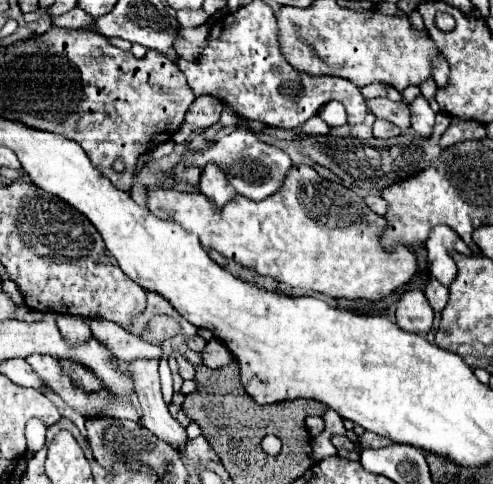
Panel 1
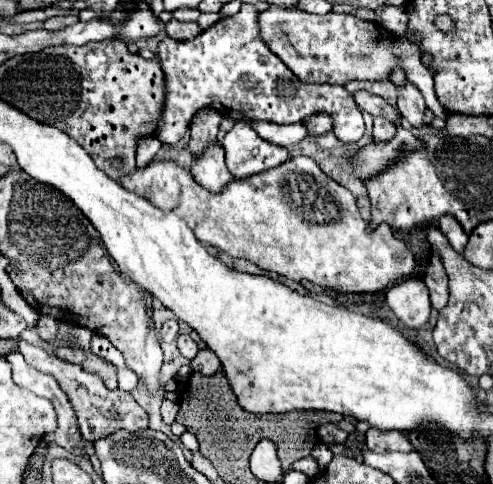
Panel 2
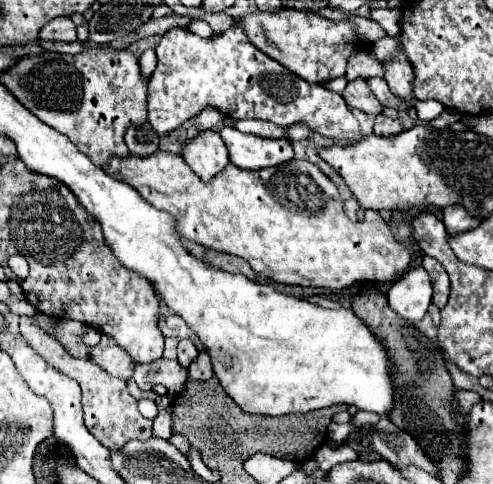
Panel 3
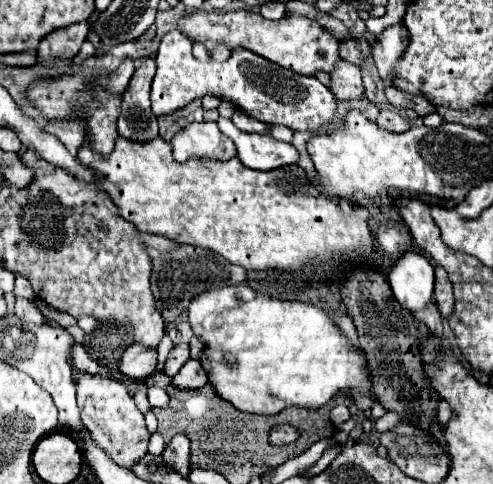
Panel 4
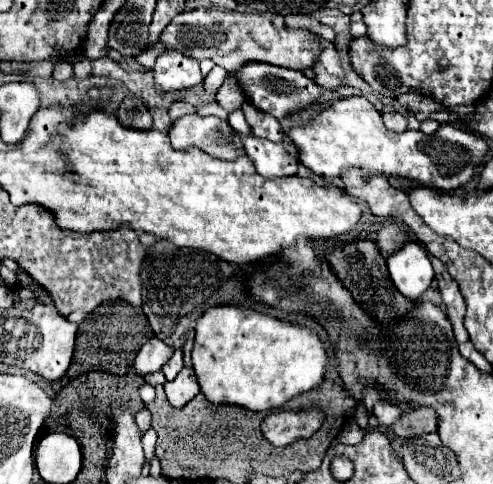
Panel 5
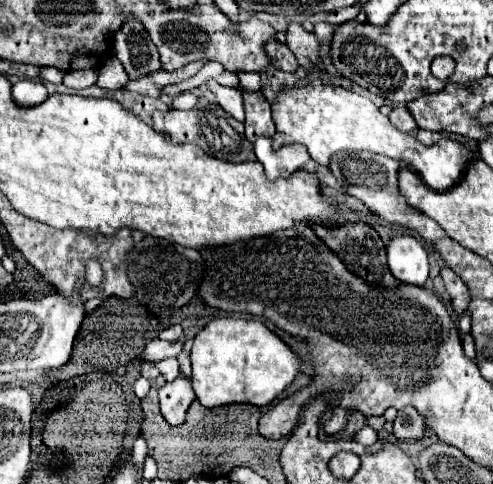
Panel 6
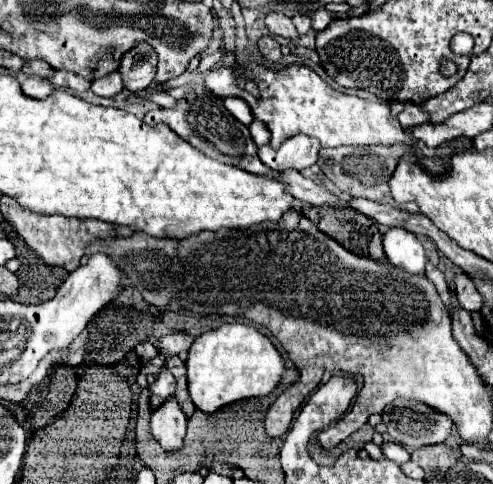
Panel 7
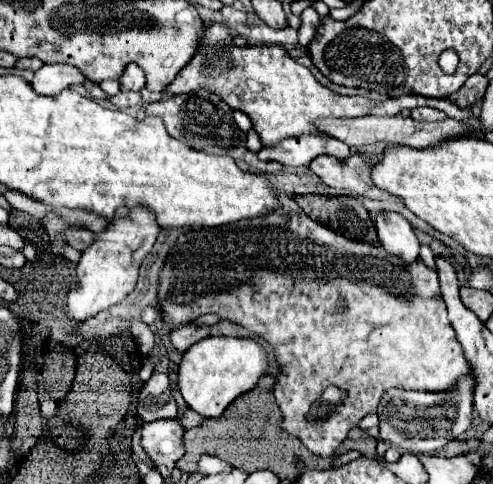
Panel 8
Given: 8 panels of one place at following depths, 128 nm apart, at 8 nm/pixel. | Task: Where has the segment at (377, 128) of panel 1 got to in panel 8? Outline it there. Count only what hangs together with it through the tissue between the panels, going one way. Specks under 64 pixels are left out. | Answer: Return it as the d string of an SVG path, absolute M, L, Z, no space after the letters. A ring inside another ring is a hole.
M414 108L410 110L410 118L414 120L422 120L422 122L434 122L434 120L444 120L446 114L434 108Z

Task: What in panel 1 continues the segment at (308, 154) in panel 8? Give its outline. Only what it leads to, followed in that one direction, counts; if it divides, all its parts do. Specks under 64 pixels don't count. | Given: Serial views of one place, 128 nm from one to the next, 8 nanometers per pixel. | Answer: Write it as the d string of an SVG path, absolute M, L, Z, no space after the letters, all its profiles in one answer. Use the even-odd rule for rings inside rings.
M240 122L238 124L238 130L234 130L232 134L226 134L222 136L220 140L212 142L210 146L202 148L202 150L186 150L182 156L180 156L180 162L178 164L184 164L184 166L198 166L200 170L206 168L208 162L214 162L218 164L228 182L234 186L234 190L248 198L248 200L254 200L254 202L260 202L272 194L276 194L286 176L288 176L288 170L292 168L292 160L288 158L286 152L282 152L280 148L272 146L272 144L266 144L266 142L260 142L248 128L246 128L246 122Z

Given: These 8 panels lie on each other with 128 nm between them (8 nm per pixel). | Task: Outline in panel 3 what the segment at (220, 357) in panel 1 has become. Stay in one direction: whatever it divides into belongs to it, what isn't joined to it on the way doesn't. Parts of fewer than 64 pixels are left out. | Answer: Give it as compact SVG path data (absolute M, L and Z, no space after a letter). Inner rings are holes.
M200 352L196 356L196 360L188 366L188 374L190 378L194 380L210 380L214 376L214 370L212 370L212 360L208 356L208 352Z

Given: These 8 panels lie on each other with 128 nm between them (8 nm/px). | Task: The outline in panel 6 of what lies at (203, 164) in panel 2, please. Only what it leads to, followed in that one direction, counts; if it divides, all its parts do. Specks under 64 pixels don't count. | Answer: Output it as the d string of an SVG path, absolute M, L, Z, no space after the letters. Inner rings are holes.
M202 102L200 108L182 112L182 110L168 110L168 112L154 112L154 130L168 134L174 144L198 144L208 156L224 160L224 162L244 162L256 160L252 152L252 142L244 136L244 124L234 120L226 114L216 102Z

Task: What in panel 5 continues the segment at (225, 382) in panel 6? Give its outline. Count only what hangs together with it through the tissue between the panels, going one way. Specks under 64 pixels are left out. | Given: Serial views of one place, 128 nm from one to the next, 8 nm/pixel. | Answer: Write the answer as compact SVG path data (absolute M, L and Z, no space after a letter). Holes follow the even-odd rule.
M210 306L196 320L194 372L202 394L216 404L236 404L254 412L284 406L294 396L318 390L330 366L324 340L302 324L292 324L252 308Z

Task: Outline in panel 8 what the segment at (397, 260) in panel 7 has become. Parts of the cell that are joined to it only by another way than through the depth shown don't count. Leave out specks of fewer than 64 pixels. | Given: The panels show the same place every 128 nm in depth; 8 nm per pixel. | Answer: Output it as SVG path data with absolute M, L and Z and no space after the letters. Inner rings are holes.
M380 212L376 218L376 232L382 248L394 256L400 256L406 264L420 258L420 242L412 224L402 214Z

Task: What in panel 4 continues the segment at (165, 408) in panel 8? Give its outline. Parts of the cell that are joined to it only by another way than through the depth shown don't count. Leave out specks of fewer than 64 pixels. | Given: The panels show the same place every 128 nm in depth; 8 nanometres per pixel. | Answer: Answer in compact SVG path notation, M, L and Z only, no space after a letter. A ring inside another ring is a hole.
M178 344L176 348L172 348L172 352L170 352L168 360L166 360L166 370L164 370L164 374L174 376L174 374L184 366L184 362L186 362L188 358L190 358L190 348L188 348L188 344Z

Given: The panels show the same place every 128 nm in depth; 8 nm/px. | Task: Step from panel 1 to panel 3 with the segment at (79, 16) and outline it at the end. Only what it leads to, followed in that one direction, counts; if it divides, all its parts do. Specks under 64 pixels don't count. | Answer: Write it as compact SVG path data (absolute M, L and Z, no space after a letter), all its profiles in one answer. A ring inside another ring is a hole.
M56 18L50 20L42 30L40 38L44 40L64 40L64 42L74 42L76 40L76 26L70 18Z

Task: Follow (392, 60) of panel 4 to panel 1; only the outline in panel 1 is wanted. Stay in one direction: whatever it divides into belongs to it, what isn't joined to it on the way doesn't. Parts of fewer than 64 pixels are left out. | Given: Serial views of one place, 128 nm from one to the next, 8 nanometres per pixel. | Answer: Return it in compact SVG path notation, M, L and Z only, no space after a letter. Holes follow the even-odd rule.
M418 96L410 104L410 114L412 114L412 128L422 138L430 138L432 130L434 130L434 110L430 108L430 104L424 96Z

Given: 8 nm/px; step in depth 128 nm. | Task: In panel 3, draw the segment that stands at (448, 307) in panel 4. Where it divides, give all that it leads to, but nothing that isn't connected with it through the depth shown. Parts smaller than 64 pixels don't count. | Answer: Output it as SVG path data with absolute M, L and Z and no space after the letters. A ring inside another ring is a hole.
M430 256L424 258L422 266L424 266L424 270L428 272L430 282L432 282L432 286L434 286L432 304L438 306L438 308L442 310L442 308L446 306L446 302L448 302L448 294L450 294L450 280L448 280L448 274L446 274L446 270L442 268L442 264L436 262L436 260L430 258Z

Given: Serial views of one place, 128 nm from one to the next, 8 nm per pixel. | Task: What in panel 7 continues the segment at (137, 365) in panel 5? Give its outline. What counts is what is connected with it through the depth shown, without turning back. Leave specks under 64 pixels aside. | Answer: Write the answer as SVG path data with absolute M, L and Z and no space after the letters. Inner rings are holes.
M172 332L172 334L168 334L168 336L162 336L162 338L158 340L156 348L158 348L160 356L166 358L166 356L180 354L180 352L188 350L188 348L192 346L192 342L194 342L194 336L188 336L188 334L184 334L184 332Z

